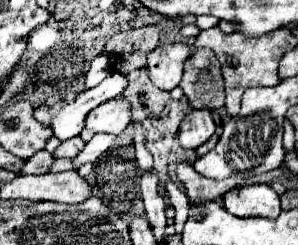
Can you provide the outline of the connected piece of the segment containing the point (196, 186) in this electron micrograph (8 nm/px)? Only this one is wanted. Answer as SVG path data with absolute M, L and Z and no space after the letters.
M186 161L178 163L178 179L184 183L186 187L186 195L190 199L190 203L194 201L218 201L220 197L224 197L226 191L230 191L234 185L248 185L248 183L262 183L260 175L258 177L242 177L242 181L234 181L234 179L224 179L224 181L214 181L214 179L206 179L200 173L194 171L194 167Z

